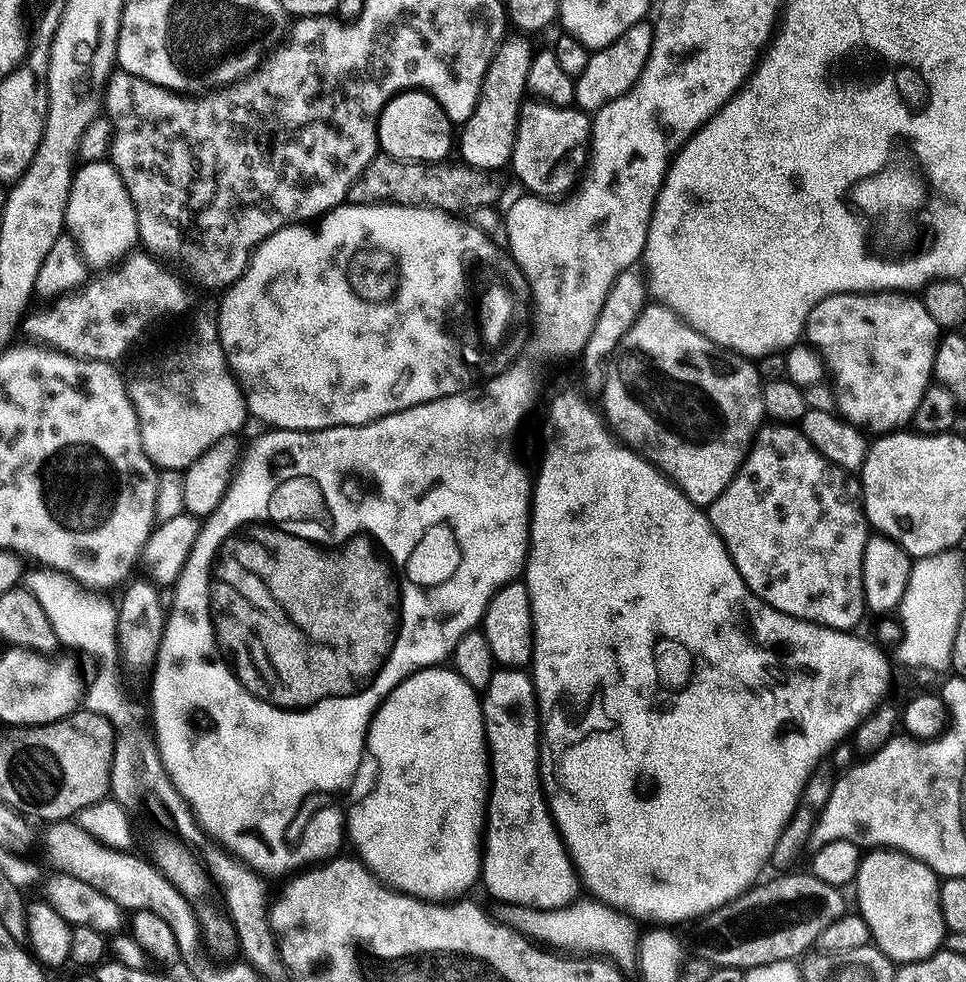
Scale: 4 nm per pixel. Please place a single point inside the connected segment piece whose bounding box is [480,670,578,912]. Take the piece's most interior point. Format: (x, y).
(524, 862)

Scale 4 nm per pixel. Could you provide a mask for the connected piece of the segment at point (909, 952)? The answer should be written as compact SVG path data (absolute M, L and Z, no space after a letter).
M872 850L861 859L854 881L858 914L882 955L903 966L941 951L946 929L940 913L940 886L935 872L903 852Z

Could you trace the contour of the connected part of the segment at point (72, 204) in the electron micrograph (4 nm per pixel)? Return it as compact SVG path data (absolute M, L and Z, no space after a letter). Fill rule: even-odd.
M107 159L89 160L73 171L66 228L76 235L78 251L89 265L100 264L111 256L123 257L135 245L132 243L137 243L136 207L118 170Z

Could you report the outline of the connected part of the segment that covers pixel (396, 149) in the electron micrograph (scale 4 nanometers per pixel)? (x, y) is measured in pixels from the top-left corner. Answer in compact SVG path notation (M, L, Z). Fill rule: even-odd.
M401 90L390 97L380 111L380 119L376 125L376 138L381 153L394 156L398 162L440 162L448 151L454 148L454 125L444 112L444 107L429 92L423 90Z

